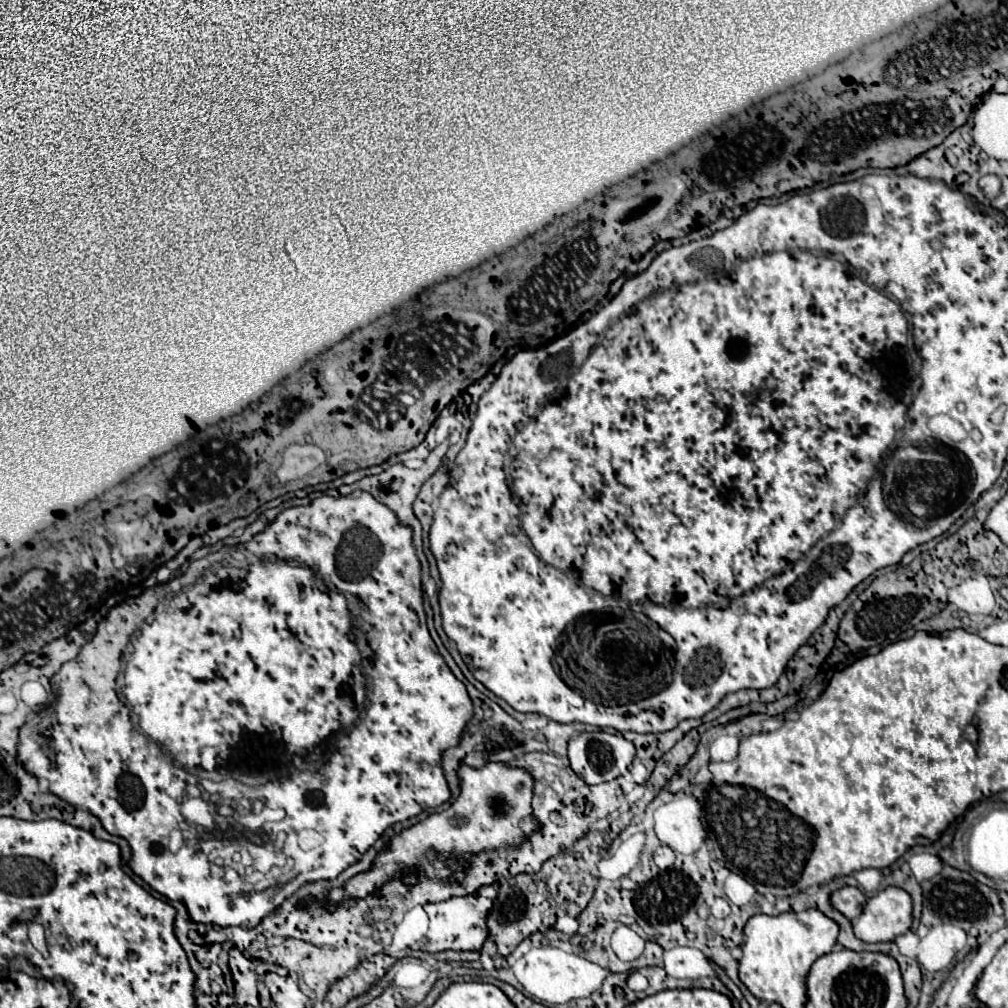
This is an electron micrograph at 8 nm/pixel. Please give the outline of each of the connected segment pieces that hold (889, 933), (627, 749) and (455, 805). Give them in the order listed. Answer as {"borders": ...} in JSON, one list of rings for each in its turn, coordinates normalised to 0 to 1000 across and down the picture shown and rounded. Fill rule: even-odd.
{"borders":[[[[878,880],[860,894],[854,910],[846,914],[846,926],[858,936],[884,936],[902,924],[904,916],[904,888],[892,880]]],[[[588,725],[588,727],[568,729],[566,735],[564,735],[566,761],[582,779],[594,779],[594,777],[608,775],[608,773],[616,771],[622,765],[622,761],[626,759],[628,753],[630,753],[630,741],[618,729]]],[[[457,755],[457,757],[455,757],[455,763],[453,763],[453,769],[455,769],[457,787],[455,787],[455,791],[447,797],[447,801],[445,801],[445,803],[441,803],[439,807],[426,809],[422,814],[416,814],[416,816],[408,818],[406,822],[400,822],[398,826],[390,828],[390,830],[386,832],[384,840],[382,840],[380,844],[376,844],[376,846],[374,846],[372,854],[368,856],[368,862],[364,862],[364,864],[360,864],[360,866],[354,866],[352,870],[348,870],[348,872],[340,878],[340,890],[342,890],[342,892],[360,892],[360,890],[364,890],[364,888],[368,888],[368,886],[376,884],[382,876],[386,876],[386,874],[388,874],[388,872],[392,872],[392,870],[396,870],[402,878],[412,878],[412,876],[414,876],[412,866],[422,868],[422,860],[424,860],[424,858],[426,858],[426,860],[430,860],[430,864],[432,864],[432,868],[430,868],[430,870],[439,872],[439,874],[447,874],[447,876],[457,876],[457,874],[459,874],[459,870],[461,870],[461,866],[463,866],[463,862],[465,862],[465,852],[467,852],[469,848],[473,848],[473,846],[477,846],[477,844],[495,844],[495,842],[503,842],[503,840],[517,838],[519,834],[523,834],[523,826],[517,822],[517,814],[519,814],[519,813],[527,813],[527,811],[529,811],[529,803],[527,803],[527,791],[529,791],[529,771],[527,771],[527,767],[523,767],[523,765],[521,765],[521,763],[517,763],[517,761],[507,761],[507,759],[503,759],[503,757],[481,757],[479,761],[469,763],[469,761],[465,761],[465,759],[461,759],[461,757]]]]}

